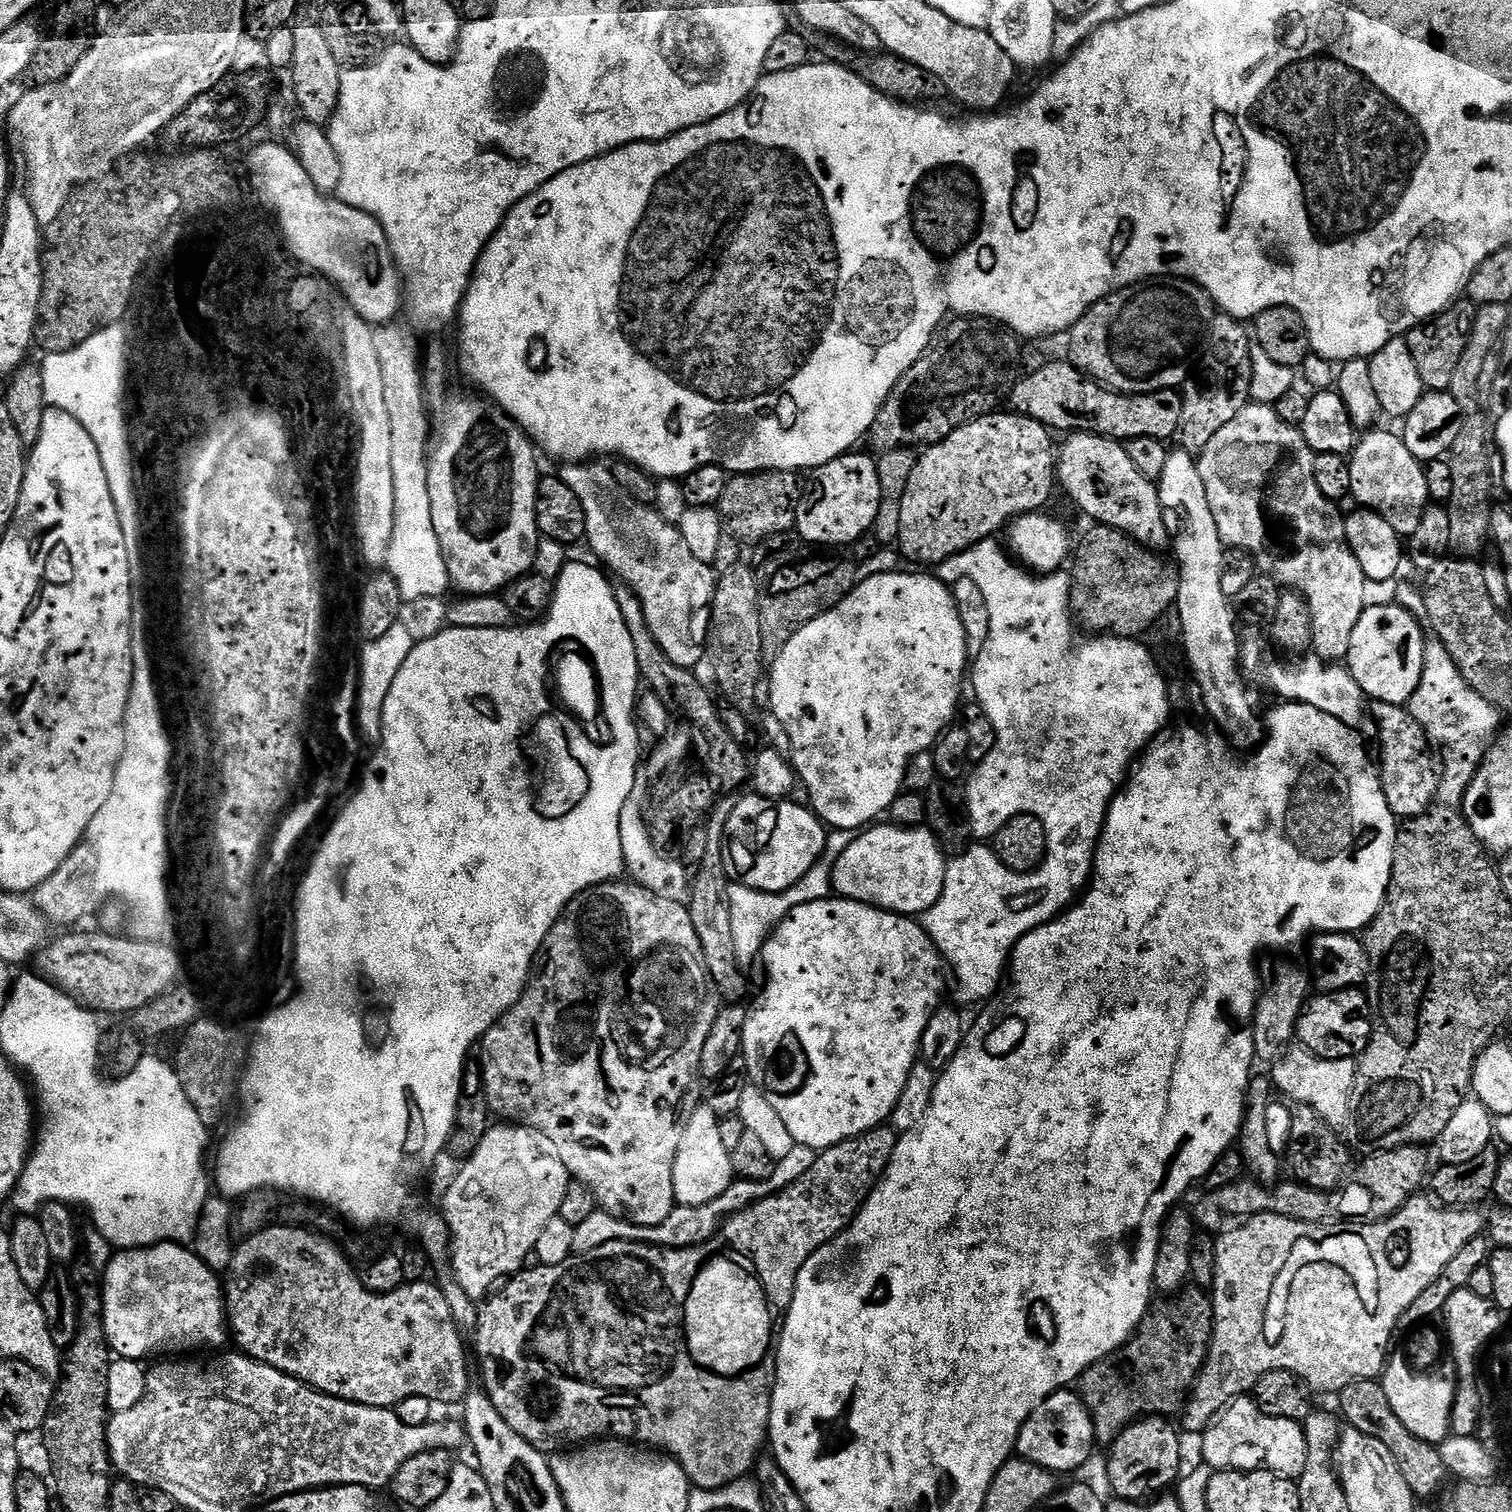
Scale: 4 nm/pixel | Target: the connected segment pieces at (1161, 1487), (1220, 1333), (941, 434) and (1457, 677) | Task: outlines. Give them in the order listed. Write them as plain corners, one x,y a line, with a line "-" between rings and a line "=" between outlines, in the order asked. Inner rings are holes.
1144,1416
1118,1434
1118,1438
1107,1449
1108,1484
1115,1499
1151,1502
1165,1495
1180,1480
1184,1448
1180,1445
1181,1433
1178,1428
1176,1433
1172,1423
1171,1419
1162,1416
=
1417,1194
1412,1196
1399,1210
1388,1217
1387,1220
1378,1220
1375,1222
1329,1222
1326,1224
1307,1224
1301,1220
1291,1220
1285,1216
1276,1214
1262,1214
1261,1216
1251,1217
1239,1226
1225,1231
1216,1241
1218,1250
1218,1262
1216,1263
1216,1273
1214,1282
1210,1289
1212,1298
1212,1309
1216,1325
1212,1331
1212,1345
1208,1351
1208,1360
1204,1363
1204,1368
1200,1371
1200,1377
1186,1400
1186,1411
1184,1416
1185,1433
1196,1432
1203,1433
1204,1429
1232,1403
1233,1400
1239,1400
1247,1397
1252,1389
1256,1387
1262,1377
1270,1374
1274,1370
1283,1372
1292,1372
1299,1376
1313,1393
1332,1392
1338,1394
1346,1386
1350,1386
1356,1380
1375,1380
1383,1373
1386,1367
1386,1361
1389,1359
1388,1343
1392,1336
1397,1335
1396,1324
1402,1318
1402,1314
1446,1270
1446,1262
1466,1246
1466,1242
1473,1240
1475,1236
1481,1235
1486,1228
1486,1220
1483,1215
1479,1216
1476,1210
1472,1208
1449,1208
1433,1202
1427,1195
=
956,318
945,323
928,351
902,374
886,398
872,423
870,440
880,450
916,450
942,442
971,420
995,413
999,409
996,407
1011,397
1012,387
1016,385
1018,372
1013,364
1020,356
1021,347
1015,332
1001,330
979,318
=
1435,638
1425,639
1422,682
1406,707
1423,726
1428,743
1442,761
1442,779
1436,791
1436,800
1441,805
1456,808
1468,793
1470,782
1484,762
1484,755
1492,749
1501,731
1502,713
1486,702
1486,698
1482,698
1482,694
1478,694
1466,678
1462,678
1458,666
1454,666
1454,658
1450,658
1450,650
1446,650
1446,646

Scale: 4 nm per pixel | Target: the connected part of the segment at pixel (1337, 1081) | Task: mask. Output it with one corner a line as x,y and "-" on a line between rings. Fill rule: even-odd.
1292,1046
1271,1065
1270,1079
1277,1089
1289,1096
1289,1101
1310,1106
1333,1130
1347,1125
1350,1098
1356,1081
1356,1060
1323,1060
1303,1046

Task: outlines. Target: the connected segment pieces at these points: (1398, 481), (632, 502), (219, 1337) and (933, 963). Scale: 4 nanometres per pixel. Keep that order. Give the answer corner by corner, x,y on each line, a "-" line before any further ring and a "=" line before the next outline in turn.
1368,430
1359,437
1358,443
1350,453
1348,465
1350,466
1350,486
1352,487
1351,499
1357,500
1361,509
1377,512
1402,538
1409,538
1418,530
1422,522
1423,514
1430,507
1430,499
1427,490
1427,474
1425,465
1406,450
1403,439
1392,432
1376,432
=
568,462
561,467
564,469
559,469
558,472
560,479
566,482
566,486
570,486
574,494
578,494
582,510
586,510
588,531
586,544
592,547
593,554
601,560
599,563
617,581
627,584
634,590
634,594
638,594
650,632
654,634
658,646
666,650
666,658
670,658
670,662
683,668
695,669
696,663
706,656
706,644
702,638
708,634
709,609
712,607
712,599
716,593
717,573
713,571
711,565
698,562
698,558
690,554
690,546
686,546
677,525
666,522
666,518
656,513
655,507
640,504
634,498
630,498
630,494
626,494
626,490
618,486
615,471
604,464
607,463
=
155,1244
152,1248
126,1248
115,1253
116,1257
109,1262
104,1268
104,1284
102,1283
102,1291
104,1294
104,1329
106,1330
106,1338
108,1339
108,1346
112,1349
113,1353
121,1360
139,1360
141,1362
147,1361
147,1356
160,1356
156,1358
164,1358
167,1352
180,1352
176,1354
196,1354
199,1348
220,1348
225,1343
226,1345
230,1340
230,1325
226,1315
226,1305
224,1303
225,1289
222,1287
222,1280
215,1271
212,1270
210,1266
206,1264
205,1261
199,1259
195,1251
191,1247
185,1246
183,1244
=
808,898
786,916
775,932
764,941
763,964
768,971
768,981
764,984
764,993
750,1004
744,1027
742,1064
748,1067
747,1079
755,1087
761,1088
766,1098
770,1098
770,1106
778,1110
782,1123
788,1127
796,1143
807,1148
833,1148
843,1140
852,1140
864,1132
869,1132
871,1128
881,1127
891,1117
898,1098
902,1098
906,1078
910,1078
910,1070
918,1063
918,1057
921,1055
923,1031
942,1004
940,995
944,992
946,961
937,950
936,943
915,919
902,916
899,912
886,912
883,908
873,908
872,905
857,900

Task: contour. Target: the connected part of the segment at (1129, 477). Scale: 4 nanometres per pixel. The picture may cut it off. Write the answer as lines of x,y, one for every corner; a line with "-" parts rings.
1073,431
1065,440
1068,441
1058,448
1056,478
1059,487
1064,487
1065,494
1092,522
1105,524
1107,528
1117,528
1146,548
1164,550
1160,548
1167,544
1169,547
1168,520
1160,501
1159,487
1138,474
1123,443
1096,436
1093,432
1077,431

